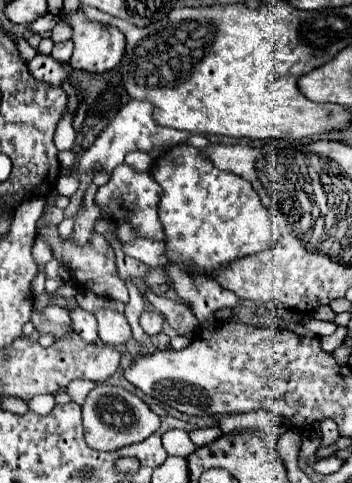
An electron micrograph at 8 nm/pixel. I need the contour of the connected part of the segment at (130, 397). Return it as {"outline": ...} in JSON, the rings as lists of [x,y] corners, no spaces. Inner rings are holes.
{"outline":[[[98,384],[88,394],[88,398],[82,406],[82,418],[84,418],[84,436],[86,436],[88,446],[94,450],[106,450],[106,452],[136,444],[140,440],[146,440],[160,426],[160,418],[138,396],[126,392],[124,388],[108,386],[108,384]],[[122,408],[126,408],[128,414],[132,416],[130,422],[124,422]]]}

